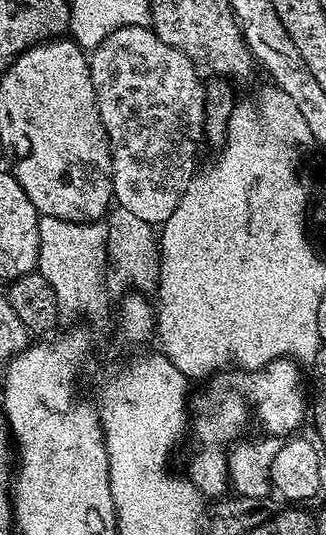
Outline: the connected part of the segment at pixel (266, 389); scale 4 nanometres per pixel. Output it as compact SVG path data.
M276 359L258 371L226 369L208 380L209 387L192 396L191 431L197 434L197 452L189 459L187 478L201 490L202 495L221 497L230 490L227 449L244 436L241 434L249 423L249 403L265 430L262 432L270 436L288 436L297 431L296 427L304 419L306 422L307 387L301 384L300 370L302 368L291 359Z

